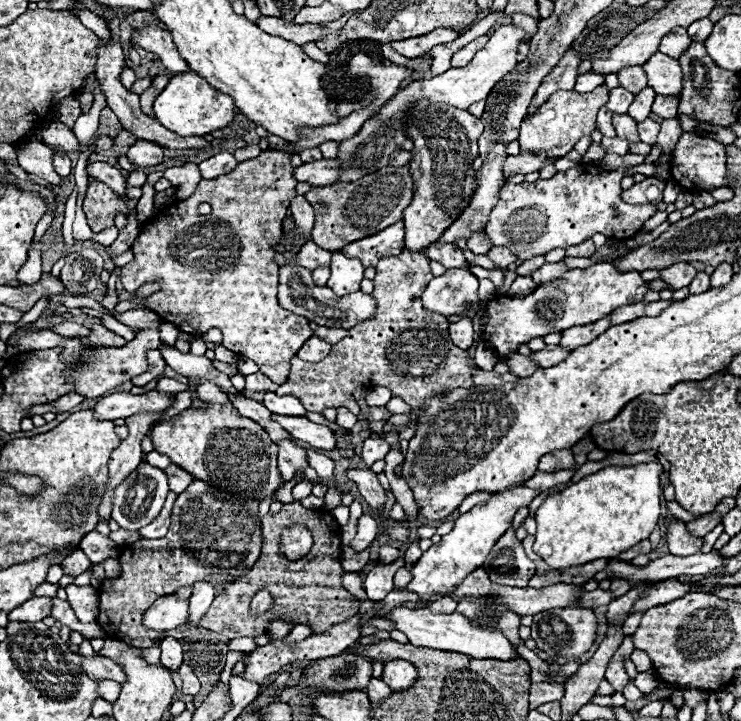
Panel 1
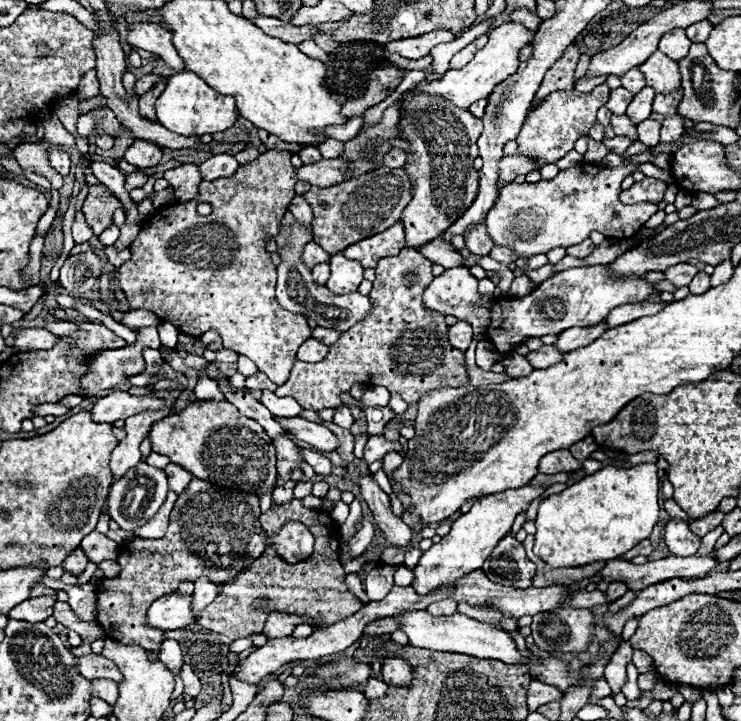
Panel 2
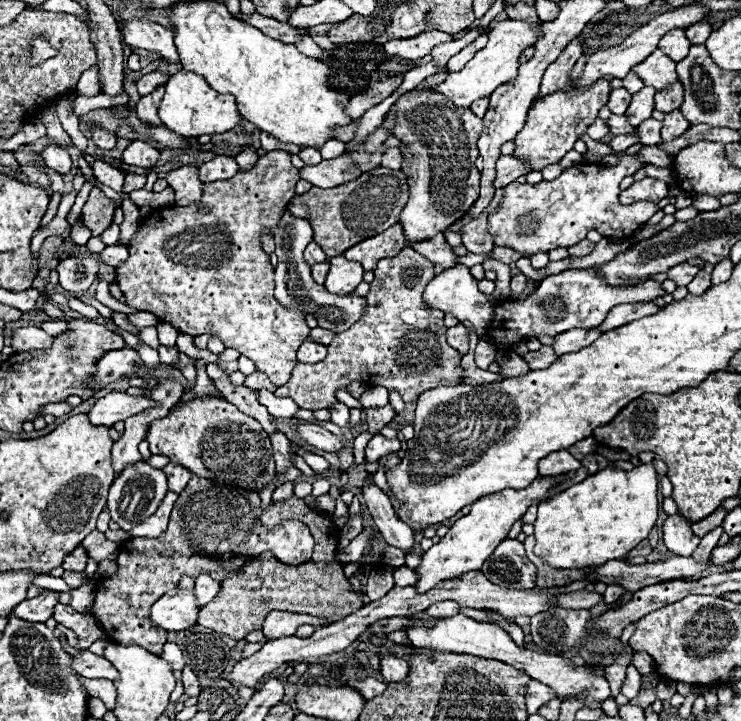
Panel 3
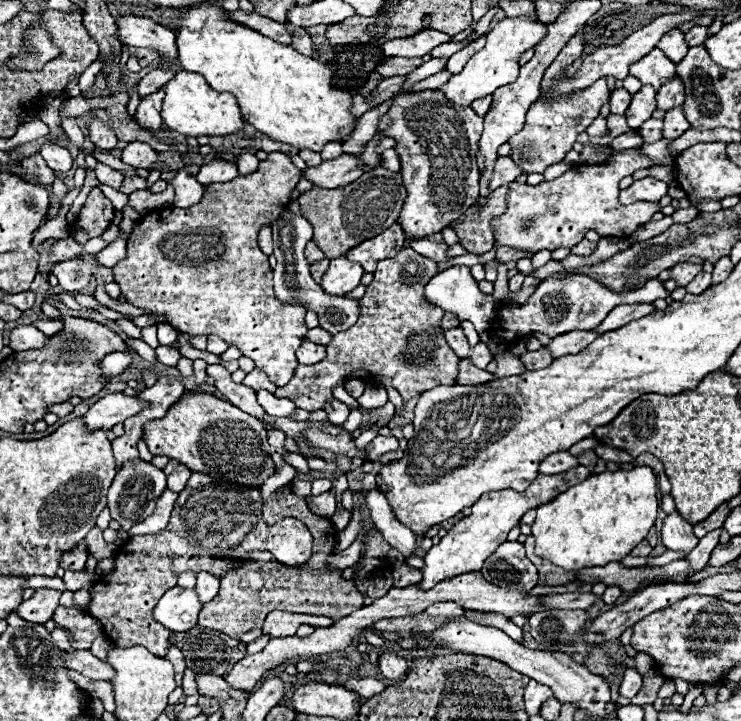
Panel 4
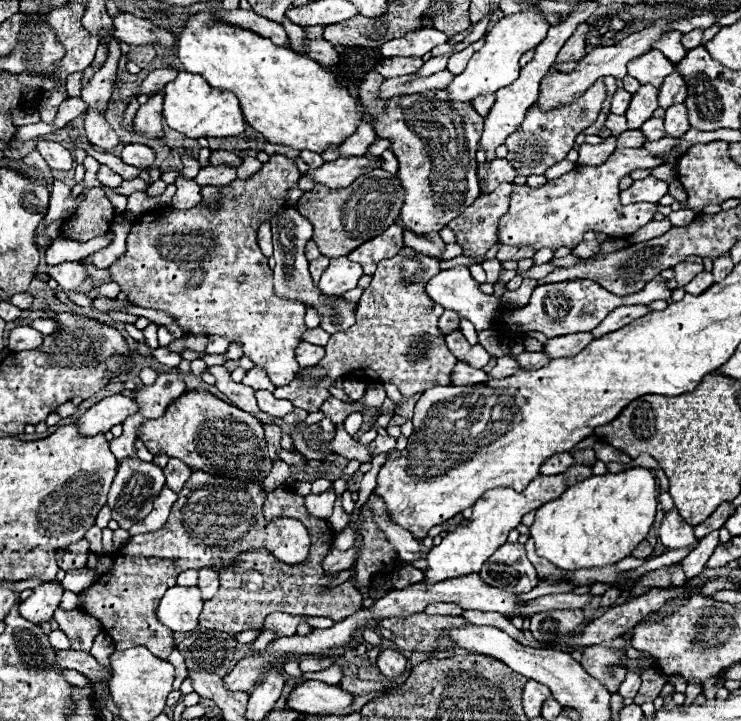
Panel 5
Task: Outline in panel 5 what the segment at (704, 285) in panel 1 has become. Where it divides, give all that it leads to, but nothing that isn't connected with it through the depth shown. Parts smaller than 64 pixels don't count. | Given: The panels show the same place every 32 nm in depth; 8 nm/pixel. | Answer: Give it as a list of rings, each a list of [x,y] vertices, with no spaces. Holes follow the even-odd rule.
[[[700,272],[692,282],[688,282],[684,286],[684,290],[686,290],[686,294],[700,294],[700,292],[708,290],[708,286],[712,286],[712,284],[714,284],[712,274],[710,272]]]

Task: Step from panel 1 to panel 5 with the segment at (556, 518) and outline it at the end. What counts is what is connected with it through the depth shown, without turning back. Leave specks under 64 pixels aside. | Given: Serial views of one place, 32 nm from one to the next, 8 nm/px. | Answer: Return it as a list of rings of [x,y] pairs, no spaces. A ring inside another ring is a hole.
[[[648,468],[590,476],[560,498],[542,504],[530,526],[538,556],[562,570],[602,568],[630,556],[646,538],[656,514],[656,480]]]

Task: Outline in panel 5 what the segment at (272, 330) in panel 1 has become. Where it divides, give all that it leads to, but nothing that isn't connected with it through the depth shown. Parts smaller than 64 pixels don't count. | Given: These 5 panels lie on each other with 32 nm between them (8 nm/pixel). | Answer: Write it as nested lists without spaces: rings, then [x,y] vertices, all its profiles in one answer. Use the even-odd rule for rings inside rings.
[[[270,156],[270,162],[262,164],[262,170],[256,172],[252,178],[236,180],[232,182],[232,186],[220,188],[222,200],[214,208],[198,204],[190,210],[160,208],[142,214],[128,234],[124,256],[120,256],[108,268],[110,278],[128,292],[128,300],[132,304],[168,312],[178,322],[178,326],[184,328],[186,334],[218,334],[222,338],[228,338],[230,342],[240,340],[244,354],[254,364],[262,364],[266,368],[274,386],[288,384],[300,368],[294,358],[294,350],[300,344],[300,336],[306,332],[306,306],[302,302],[292,302],[276,296],[272,288],[272,270],[268,268],[268,258],[258,248],[256,230],[262,222],[270,222],[276,212],[284,208],[286,192],[298,180],[300,172],[292,160],[288,160],[286,156]],[[196,268],[202,268],[206,276],[202,284],[186,288],[186,280]]]

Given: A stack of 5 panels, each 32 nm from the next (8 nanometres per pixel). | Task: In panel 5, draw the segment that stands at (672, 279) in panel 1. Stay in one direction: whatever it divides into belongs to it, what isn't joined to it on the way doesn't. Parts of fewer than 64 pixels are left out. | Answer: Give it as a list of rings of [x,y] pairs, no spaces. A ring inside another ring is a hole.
[[[682,262],[680,266],[674,266],[674,278],[678,280],[680,286],[686,286],[696,274],[704,270],[702,264],[692,264],[692,262]]]

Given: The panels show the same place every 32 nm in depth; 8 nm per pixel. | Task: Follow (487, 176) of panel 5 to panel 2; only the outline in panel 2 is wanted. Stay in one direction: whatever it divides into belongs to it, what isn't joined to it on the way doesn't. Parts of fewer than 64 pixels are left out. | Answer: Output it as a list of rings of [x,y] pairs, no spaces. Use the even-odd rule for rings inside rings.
[[[505,155],[498,164],[498,174],[500,174],[498,188],[512,182],[516,176],[526,176],[534,170],[536,170],[536,164],[530,158],[519,155]]]

